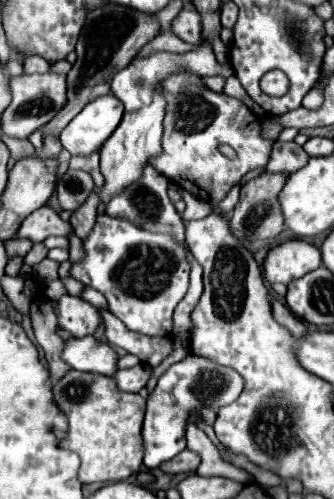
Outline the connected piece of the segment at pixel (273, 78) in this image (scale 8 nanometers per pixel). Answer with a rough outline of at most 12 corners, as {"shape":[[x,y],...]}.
{"shape":[[280,70],[262,76],[260,88],[266,94],[286,94],[290,84]]}

